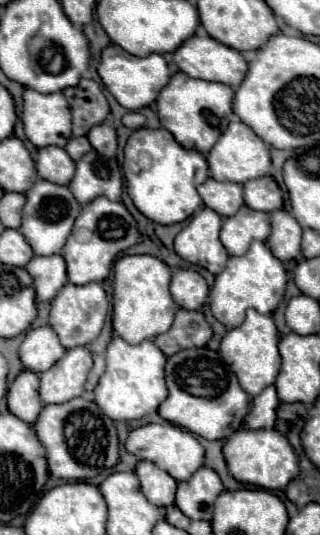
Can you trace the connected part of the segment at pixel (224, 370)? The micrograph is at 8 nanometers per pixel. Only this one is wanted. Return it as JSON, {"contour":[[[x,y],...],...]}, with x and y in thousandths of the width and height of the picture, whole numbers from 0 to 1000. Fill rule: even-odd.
{"contour":[[[578,652],[522,671],[516,705],[528,742],[503,753],[497,776],[634,821],[709,821],[753,802],[772,776],[778,738],[753,727],[722,686],[678,667],[684,660],[634,652]]]}

